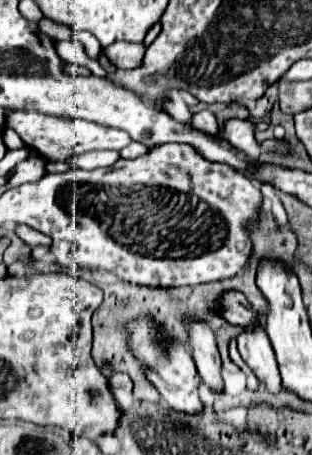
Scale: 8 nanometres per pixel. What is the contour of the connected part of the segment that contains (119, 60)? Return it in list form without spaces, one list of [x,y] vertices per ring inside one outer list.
[[[121,42],[121,44],[111,44],[105,54],[117,68],[135,68],[141,66],[143,54],[145,54],[145,44],[131,44],[131,42]]]

